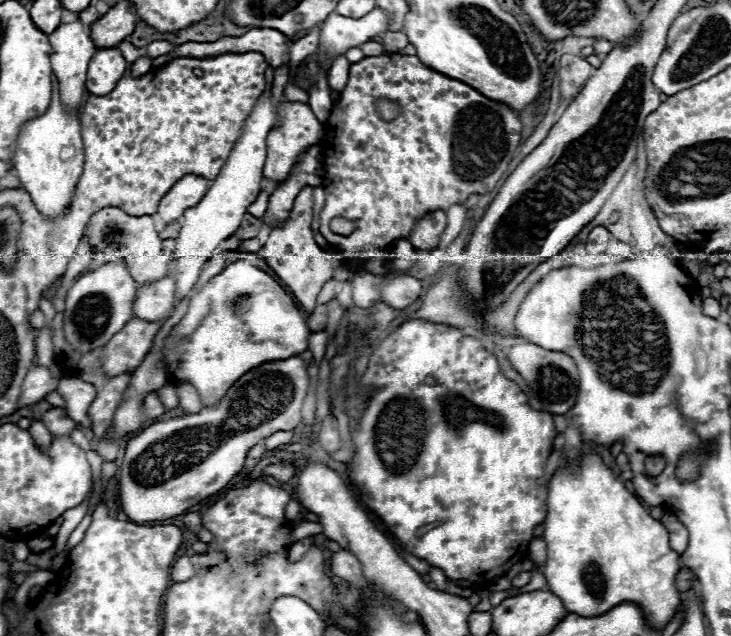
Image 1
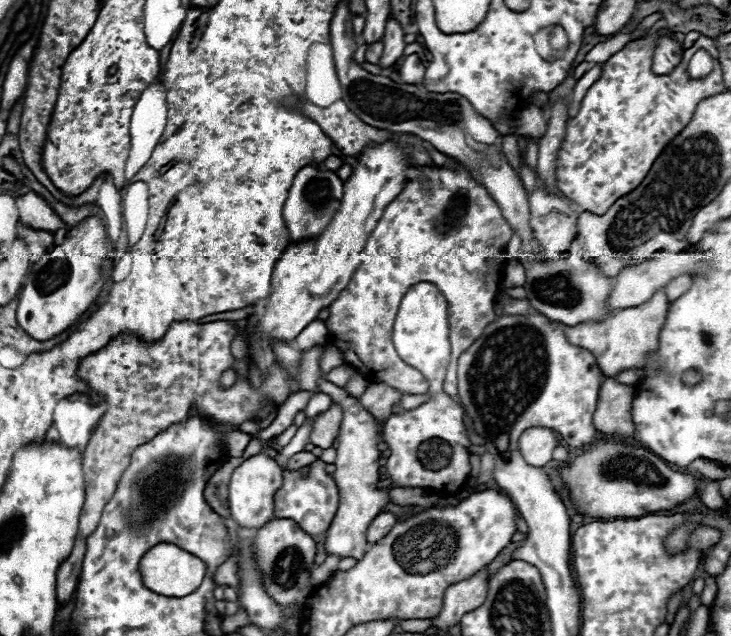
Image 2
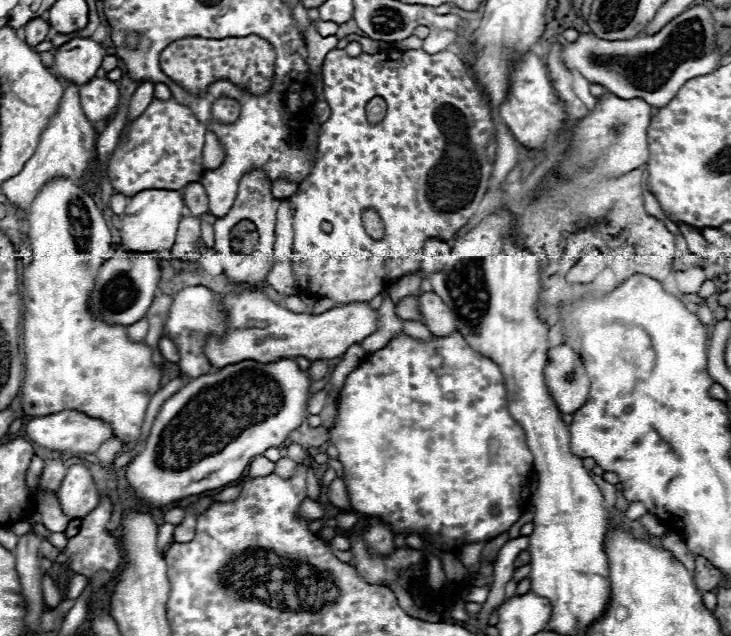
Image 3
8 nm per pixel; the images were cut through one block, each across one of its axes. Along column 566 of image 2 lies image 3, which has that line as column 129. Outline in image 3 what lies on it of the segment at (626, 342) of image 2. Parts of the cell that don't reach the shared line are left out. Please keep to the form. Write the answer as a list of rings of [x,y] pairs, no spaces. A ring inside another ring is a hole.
[[[142,318],[142,320],[138,320],[136,324],[128,326],[126,332],[128,332],[128,338],[130,338],[130,340],[134,340],[134,342],[144,342],[146,332],[148,332],[148,322]]]

